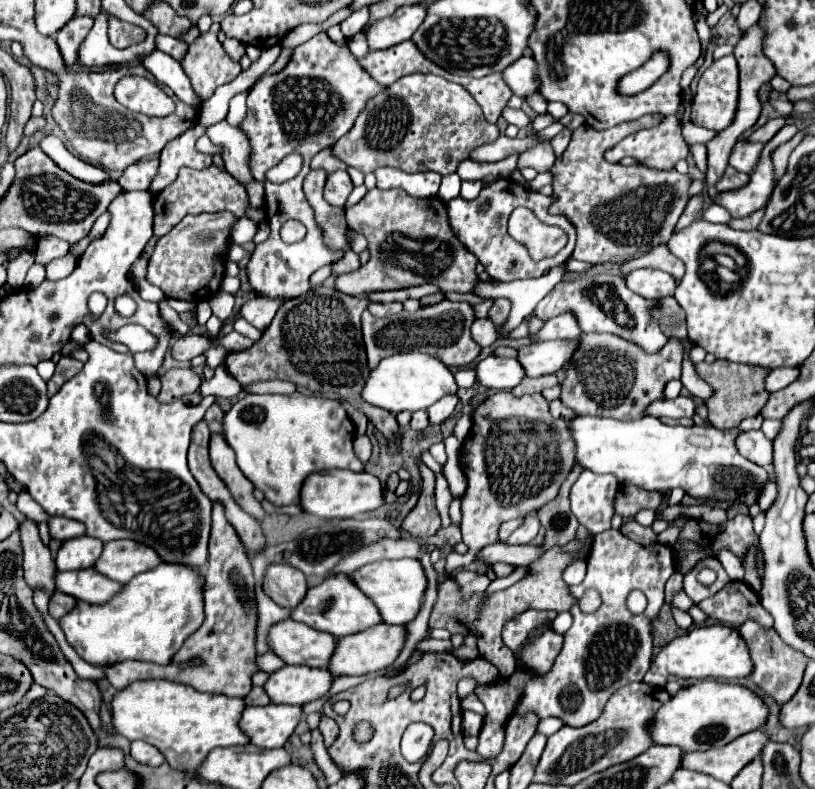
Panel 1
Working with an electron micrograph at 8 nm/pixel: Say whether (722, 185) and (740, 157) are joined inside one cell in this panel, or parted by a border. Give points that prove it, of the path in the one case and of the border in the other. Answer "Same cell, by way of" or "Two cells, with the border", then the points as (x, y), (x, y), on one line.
Two cells, with the border (730, 165), (733, 168), (736, 168), (739, 172), (744, 172), (745, 174), (750, 175)

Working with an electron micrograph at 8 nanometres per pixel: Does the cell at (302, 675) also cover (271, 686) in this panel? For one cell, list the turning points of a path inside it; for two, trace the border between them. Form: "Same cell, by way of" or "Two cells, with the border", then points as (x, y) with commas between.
Same cell, by way of (293, 683)

